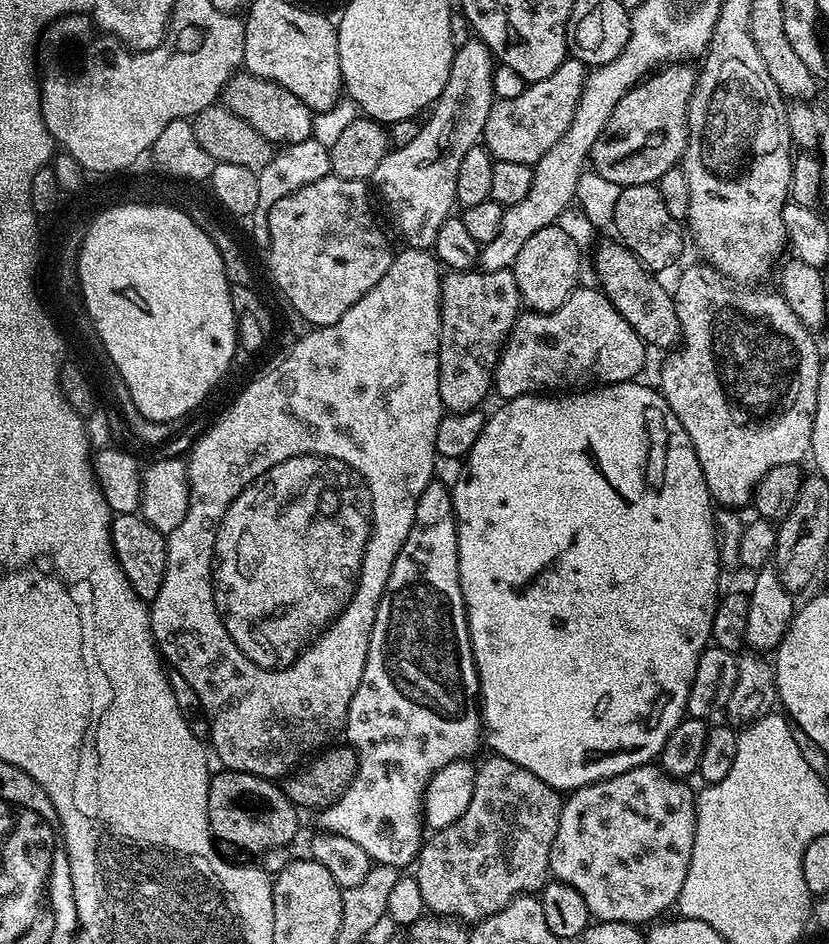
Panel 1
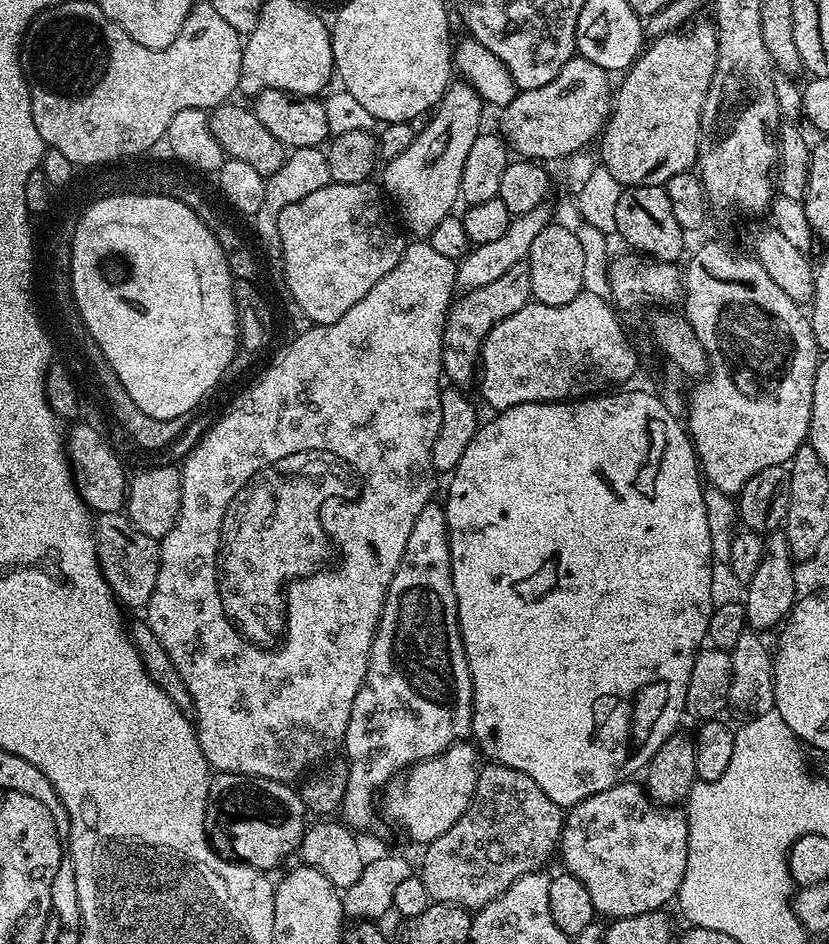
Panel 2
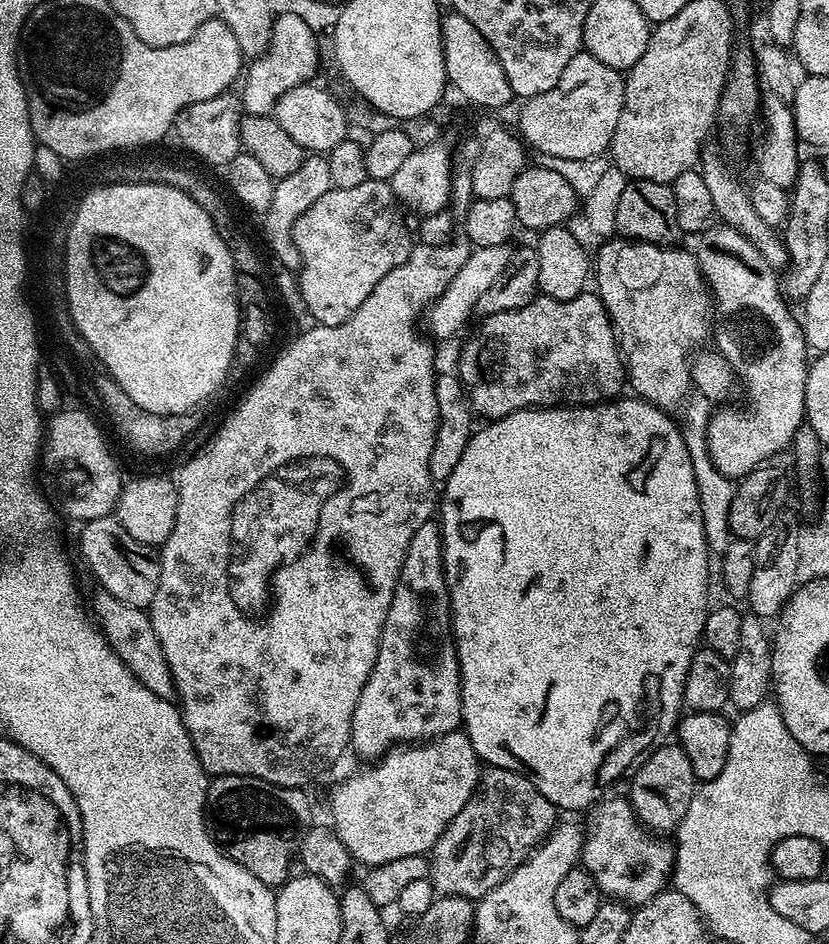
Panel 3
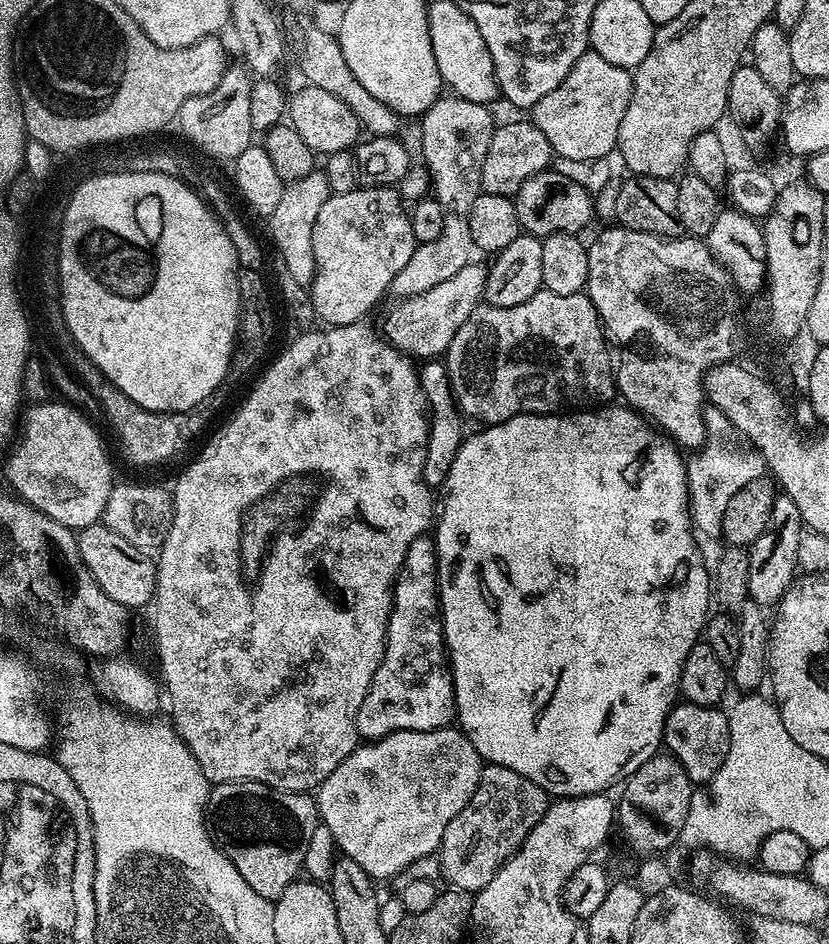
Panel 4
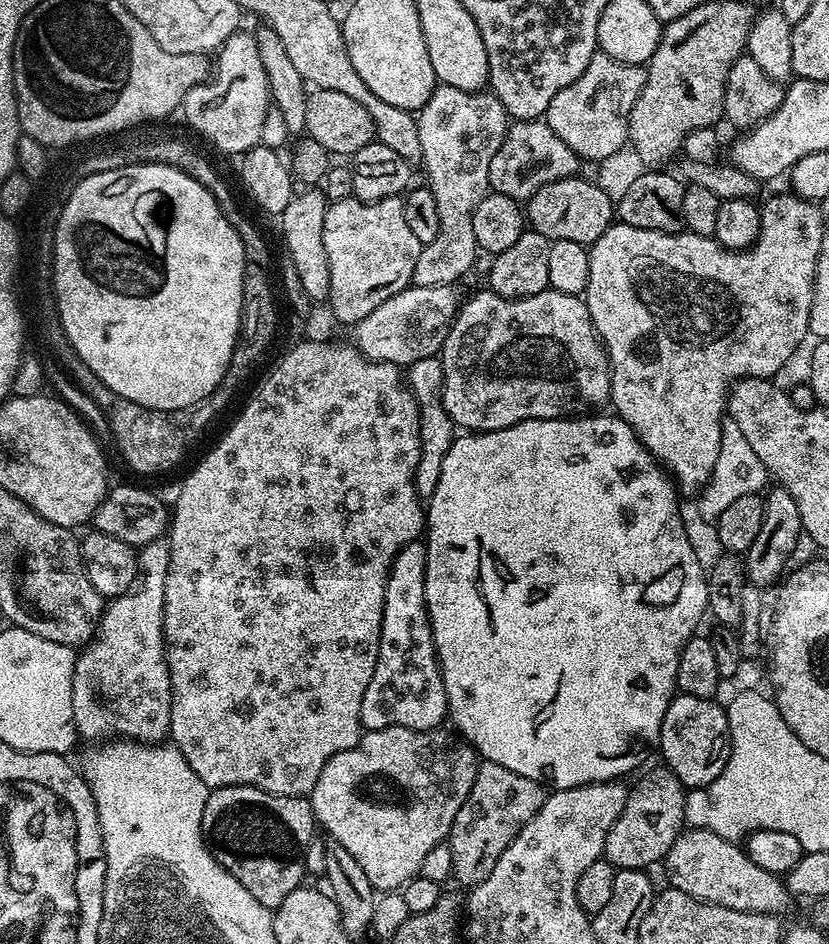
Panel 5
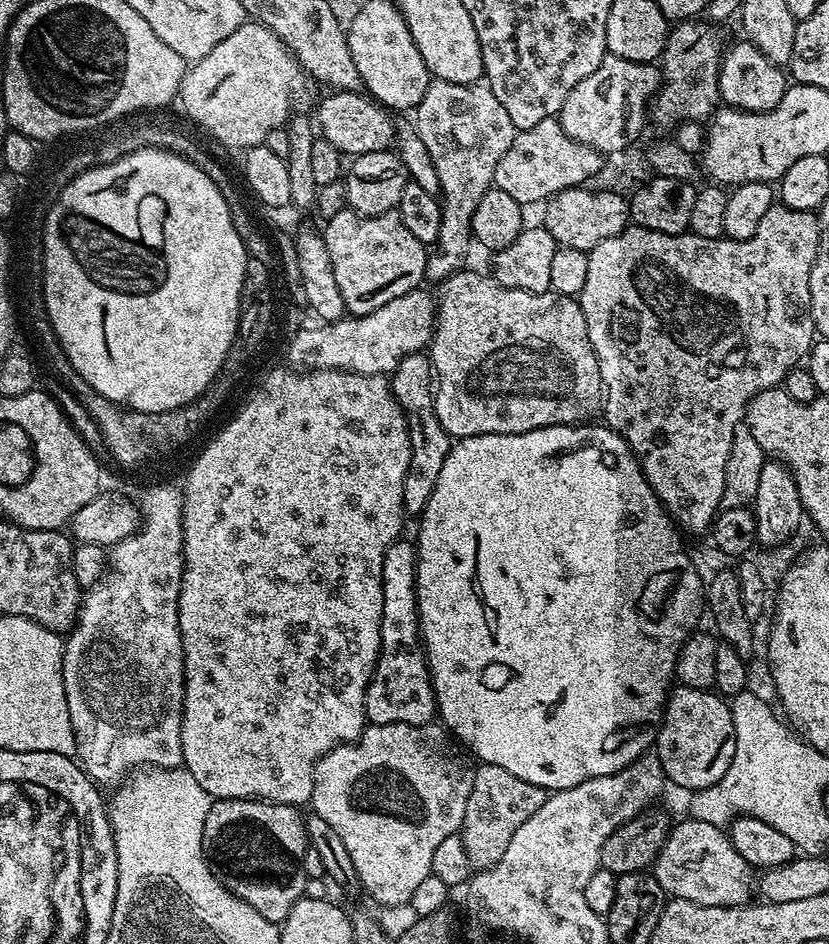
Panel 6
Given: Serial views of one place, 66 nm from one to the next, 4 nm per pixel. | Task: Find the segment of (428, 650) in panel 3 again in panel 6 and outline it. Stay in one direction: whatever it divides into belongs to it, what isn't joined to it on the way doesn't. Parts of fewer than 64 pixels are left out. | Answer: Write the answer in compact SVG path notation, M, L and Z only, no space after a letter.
M401 538L392 543L386 550L386 558L382 558L382 622L380 623L380 656L376 660L376 668L372 671L372 681L366 690L364 715L368 724L409 724L422 726L433 723L437 715L436 695L432 689L432 676L428 672L428 658L424 654L424 645L420 638L420 620L416 616L416 546L411 539Z

